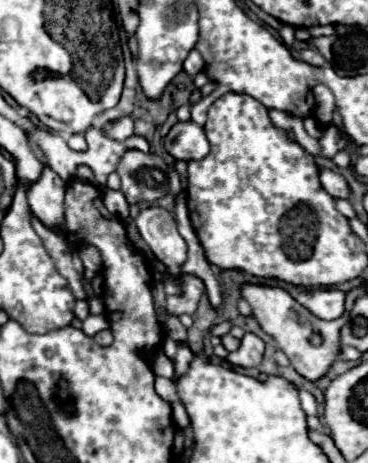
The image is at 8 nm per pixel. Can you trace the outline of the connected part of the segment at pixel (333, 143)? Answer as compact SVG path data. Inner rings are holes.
M331 124L325 134L319 138L319 146L321 146L321 156L323 158L333 158L339 150L345 148L345 140L343 136L339 134L339 130Z

